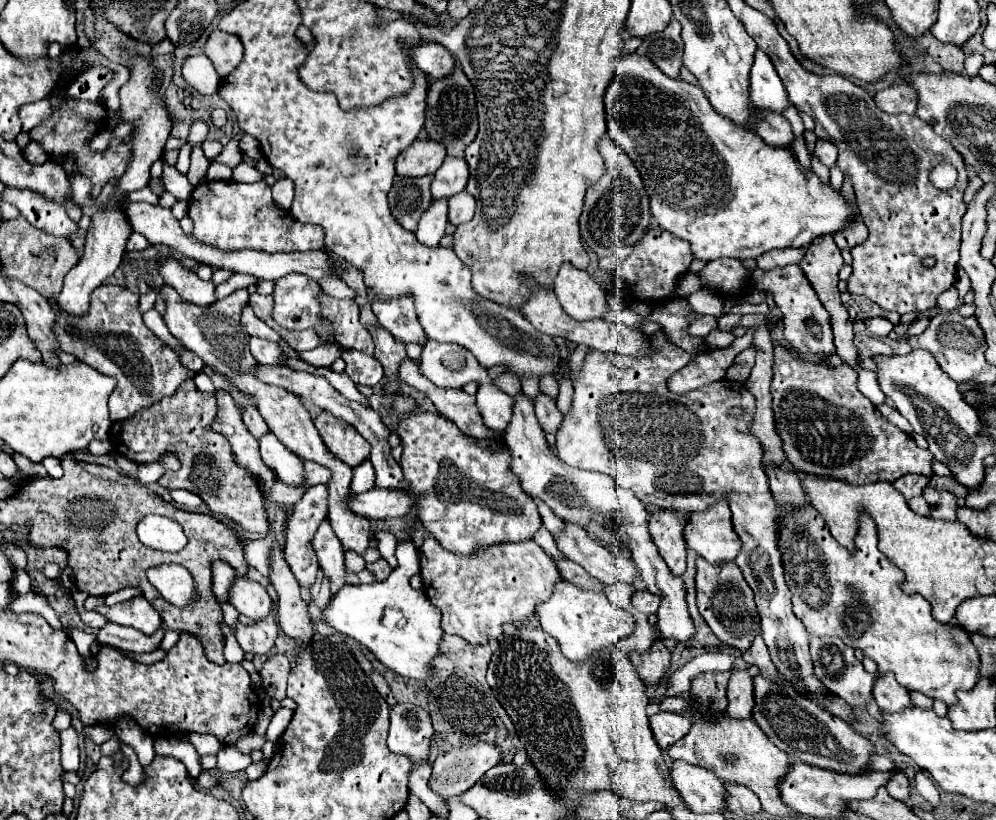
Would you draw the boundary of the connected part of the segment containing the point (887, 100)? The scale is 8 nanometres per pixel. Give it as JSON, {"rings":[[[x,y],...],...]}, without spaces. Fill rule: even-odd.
{"rings":[[[894,84],[876,92],[874,102],[886,114],[914,114],[918,104],[916,92],[906,84]]]}

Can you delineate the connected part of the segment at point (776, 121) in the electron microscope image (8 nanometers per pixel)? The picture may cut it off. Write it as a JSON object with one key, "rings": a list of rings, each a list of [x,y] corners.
{"rings":[[[768,116],[768,120],[756,128],[756,134],[760,134],[760,138],[774,148],[792,148],[792,126],[782,116]]]}

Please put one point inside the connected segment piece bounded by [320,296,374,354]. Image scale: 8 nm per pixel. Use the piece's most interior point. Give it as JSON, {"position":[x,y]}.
{"position":[350,333]}

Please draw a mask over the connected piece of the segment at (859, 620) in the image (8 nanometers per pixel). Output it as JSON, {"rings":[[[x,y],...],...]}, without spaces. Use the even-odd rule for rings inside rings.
{"rings":[[[804,506],[800,510],[786,508],[780,514],[788,522],[780,530],[780,552],[786,582],[792,592],[794,614],[800,622],[804,622],[812,636],[840,636],[844,642],[848,642],[848,646],[860,648],[868,658],[872,658],[878,664],[880,676],[892,672],[906,690],[920,692],[932,700],[942,700],[946,706],[954,706],[958,702],[958,690],[972,690],[978,684],[980,656],[972,646],[968,632],[962,626],[934,620],[930,614],[930,604],[924,596],[906,594],[902,590],[904,572],[892,566],[878,550],[876,526],[868,516],[862,516],[860,532],[856,536],[856,550],[850,552],[832,538],[822,516],[812,506]]]}

